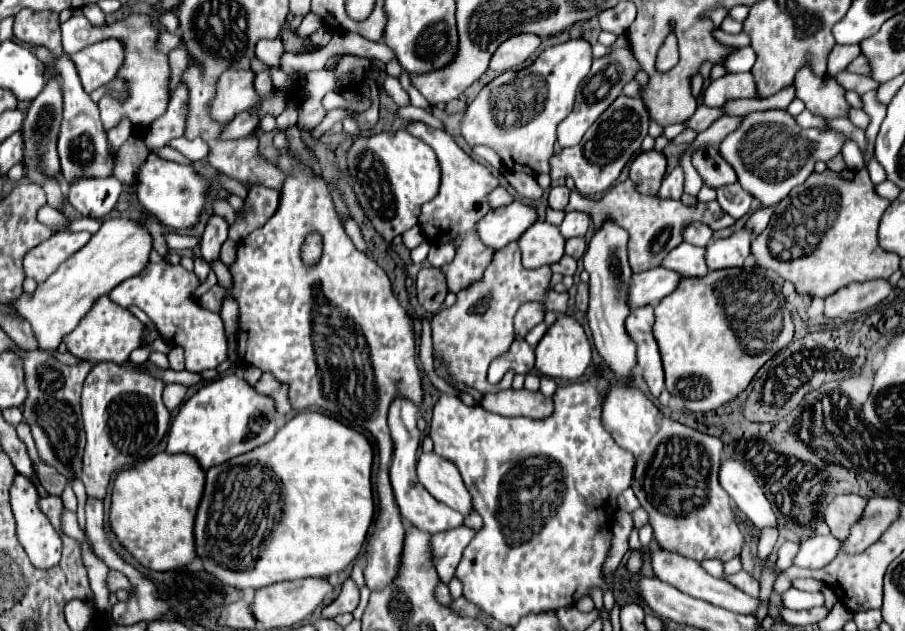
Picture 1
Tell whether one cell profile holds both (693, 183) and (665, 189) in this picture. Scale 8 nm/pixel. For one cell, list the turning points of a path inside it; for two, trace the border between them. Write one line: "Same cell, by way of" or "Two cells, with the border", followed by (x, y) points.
Two cells, with the border (678, 164), (683, 168), (685, 174), (683, 192)

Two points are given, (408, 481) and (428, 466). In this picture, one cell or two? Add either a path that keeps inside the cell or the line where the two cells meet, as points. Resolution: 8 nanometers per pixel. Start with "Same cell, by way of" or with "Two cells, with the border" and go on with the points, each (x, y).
Two cells, with the border (420, 453), (418, 454), (417, 461), (417, 475), (424, 488), (438, 502), (447, 504), (465, 517)

